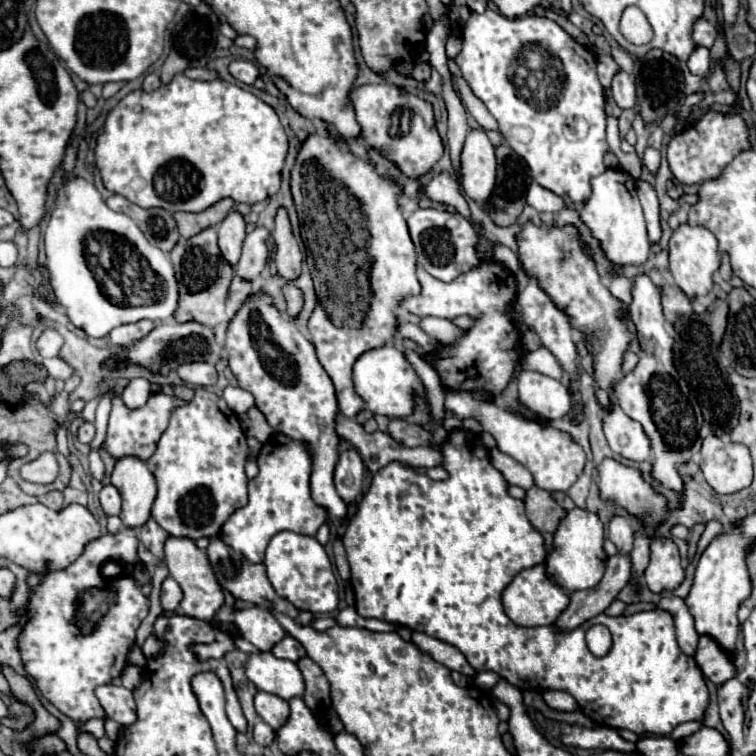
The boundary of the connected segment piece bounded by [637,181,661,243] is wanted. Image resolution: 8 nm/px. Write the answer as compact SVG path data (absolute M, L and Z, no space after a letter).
M637 181L637 193L639 193L639 201L643 205L649 239L651 239L651 243L657 243L659 237L661 237L661 227L659 227L659 201L657 201L657 195L655 195L653 187L649 183L645 183L645 181Z

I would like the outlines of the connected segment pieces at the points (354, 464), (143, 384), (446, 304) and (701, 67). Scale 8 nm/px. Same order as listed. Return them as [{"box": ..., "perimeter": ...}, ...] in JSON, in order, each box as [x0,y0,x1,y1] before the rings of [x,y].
[{"box":[335,449,363,503],"perimeter":[[[347,449],[339,455],[335,465],[335,489],[345,503],[351,503],[361,497],[363,491],[363,459],[357,449]]]},{"box":[121,377,151,409],"perimeter":[[[137,377],[137,379],[129,381],[129,385],[125,387],[121,399],[125,401],[125,405],[129,405],[131,409],[135,409],[135,407],[141,407],[147,401],[149,393],[151,393],[149,381],[143,379],[143,377]]]},{"box":[400,261,521,395],"perimeter":[[[481,261],[477,269],[463,273],[451,283],[437,281],[433,275],[421,269],[421,265],[417,267],[417,277],[421,283],[421,293],[417,297],[405,299],[400,303],[402,308],[416,315],[439,311],[439,317],[443,319],[457,319],[459,315],[471,315],[477,319],[455,347],[443,347],[441,351],[425,357],[437,369],[437,373],[441,373],[443,385],[449,389],[483,391],[489,395],[503,391],[513,375],[515,363],[521,357],[519,333],[509,319],[509,307],[515,301],[513,273],[501,265],[495,265],[495,261]]]},{"box":[687,47,709,75],"perimeter":[[[697,47],[697,49],[691,53],[687,65],[689,65],[691,73],[703,75],[703,73],[707,71],[707,67],[709,67],[709,49],[707,49],[707,47]]]}]

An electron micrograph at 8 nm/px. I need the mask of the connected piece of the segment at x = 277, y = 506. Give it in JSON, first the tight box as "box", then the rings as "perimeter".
{"box":[221,435,327,563],"perimeter":[[[275,435],[261,447],[261,453],[257,457],[259,475],[249,481],[249,503],[237,509],[237,513],[233,513],[233,517],[229,517],[221,529],[221,539],[253,563],[263,561],[265,547],[275,533],[297,531],[301,535],[313,537],[327,519],[325,509],[315,505],[309,493],[309,453],[301,443],[281,437],[283,435]]]}

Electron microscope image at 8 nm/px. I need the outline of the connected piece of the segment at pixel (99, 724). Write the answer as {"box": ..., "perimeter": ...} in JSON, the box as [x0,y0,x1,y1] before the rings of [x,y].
{"box":[77,719,105,739],"perimeter":[[[103,719],[101,721],[85,721],[77,727],[79,733],[89,733],[93,735],[95,739],[101,739],[105,735],[105,729],[103,729]]]}

